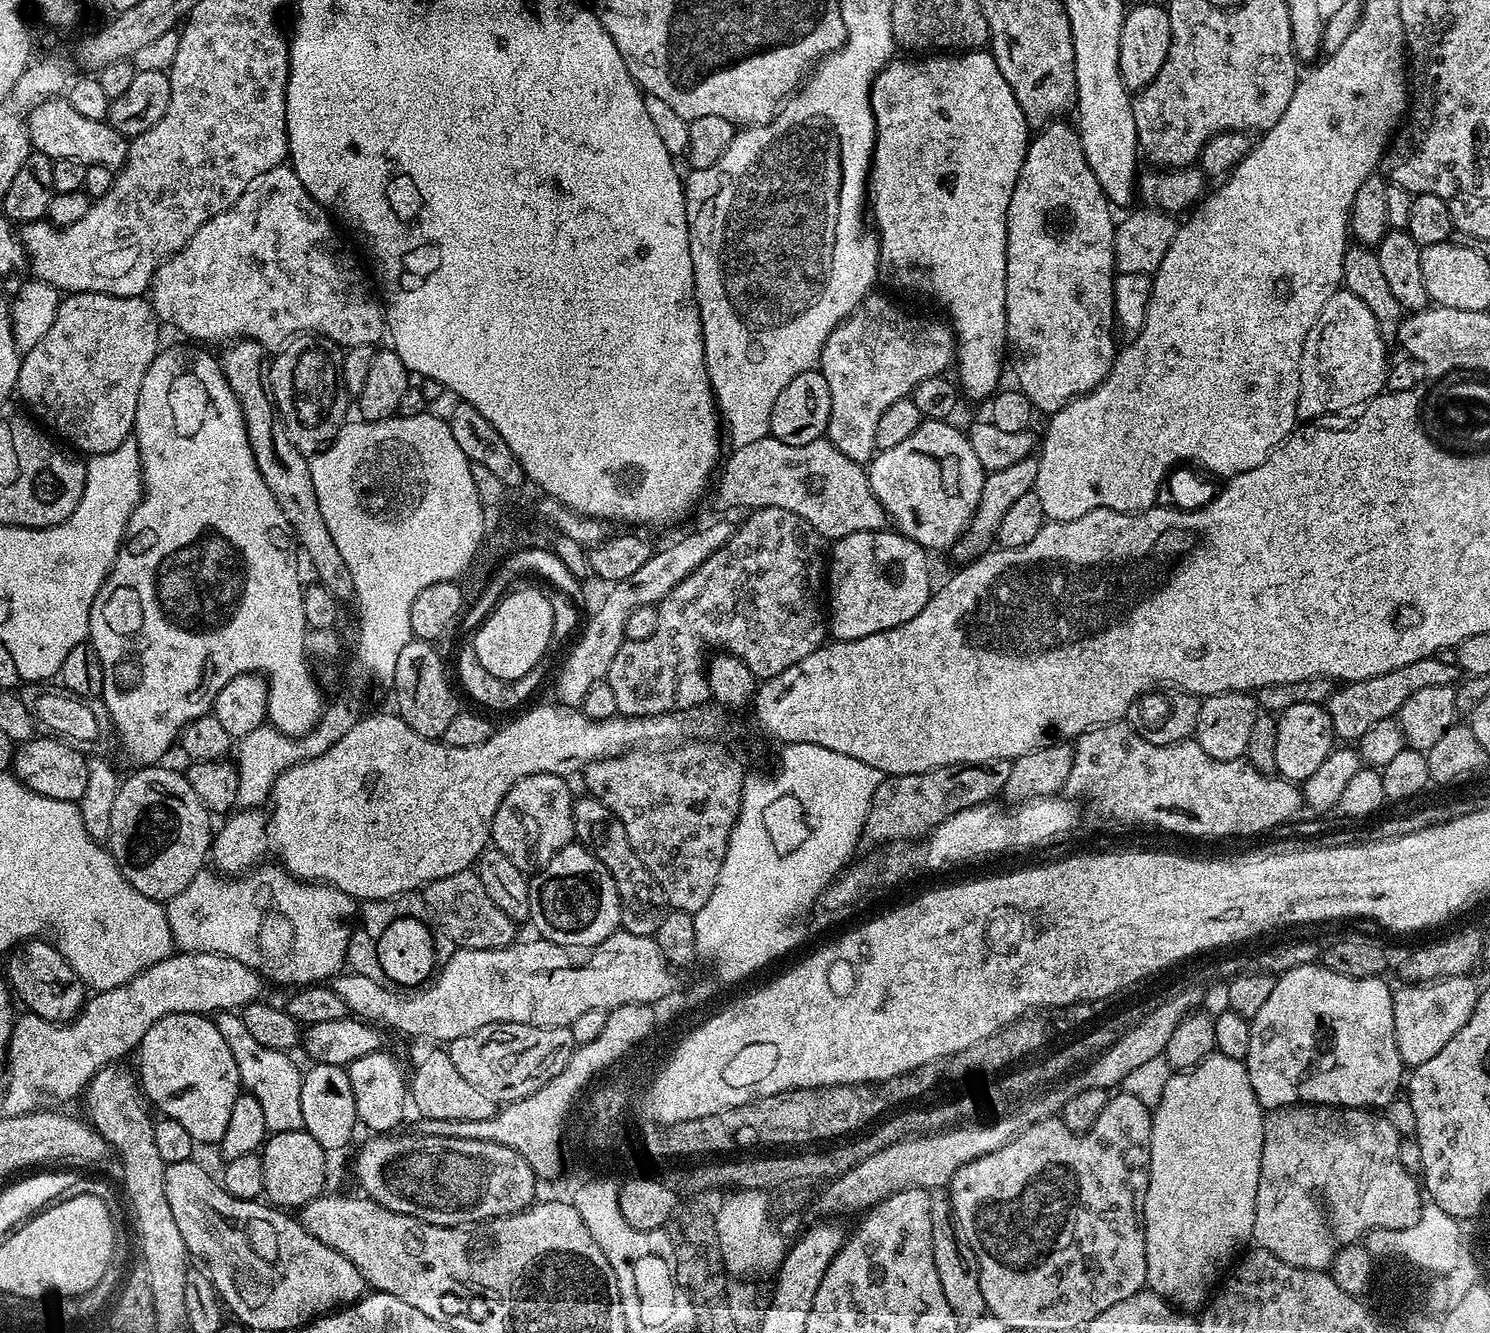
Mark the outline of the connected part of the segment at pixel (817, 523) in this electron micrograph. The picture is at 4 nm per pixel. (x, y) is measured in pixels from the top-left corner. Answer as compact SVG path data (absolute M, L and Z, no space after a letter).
M769 434L731 450L732 457L723 461L714 484L718 507L790 510L798 518L806 518L820 536L832 542L855 532L885 527L886 513L870 486L865 465L846 458L828 439L806 442L806 446L786 446L786 442Z

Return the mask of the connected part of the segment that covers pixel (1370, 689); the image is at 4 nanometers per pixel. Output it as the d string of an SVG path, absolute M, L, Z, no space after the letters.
M1439 655L1427 656L1418 662L1410 662L1410 666L1398 666L1398 670L1390 670L1390 674L1378 674L1374 678L1341 683L1326 705L1333 733L1339 739L1341 736L1344 739L1341 741L1344 742L1359 741L1378 722L1395 717L1406 698L1418 694L1418 690L1426 690L1426 686L1455 685L1462 676L1459 667L1451 659L1440 659L1444 658Z

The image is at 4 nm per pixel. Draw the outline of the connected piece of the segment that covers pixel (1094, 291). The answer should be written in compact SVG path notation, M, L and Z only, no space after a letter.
M1049 122L1029 139L1026 158L1022 162L1022 170L1018 174L1018 182L1014 186L1014 194L1010 194L1010 206L1006 226L1006 326L1008 327L1007 351L1012 356L1012 368L1016 371L1015 383L1020 391L1030 398L1033 409L1037 413L1051 414L1062 410L1078 396L1084 396L1096 389L1108 376L1112 362L1118 355L1118 344L1112 341L1114 332L1114 313L1112 311L1112 281L1117 275L1114 258L1114 238L1117 221L1112 220L1113 205L1108 203L1102 186L1098 186L1098 178L1094 178L1094 170L1090 170L1090 162L1082 154L1080 133L1071 123Z

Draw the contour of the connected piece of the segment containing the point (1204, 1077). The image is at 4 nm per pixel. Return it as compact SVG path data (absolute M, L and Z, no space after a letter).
M1217 1051L1192 1068L1173 1071L1171 1078L1166 1082L1166 1090L1162 1090L1162 1102L1158 1102L1158 1106L1152 1112L1148 1189L1146 1190L1146 1202L1144 1203L1147 1287L1151 1291L1158 1293L1162 1299L1168 1301L1169 1304L1177 1309L1192 1310L1188 1308L1196 1307L1196 1309L1199 1309L1209 1299L1210 1293L1217 1287L1218 1281L1225 1275L1229 1265L1249 1247L1247 1244L1250 1244L1252 1231L1254 1230L1258 1178L1260 1177L1260 1167L1262 1166L1265 1115L1265 1109L1261 1108L1258 1098L1254 1094L1254 1086L1250 1086L1250 1074L1248 1073L1248 1068L1244 1065L1244 1061L1226 1058Z

